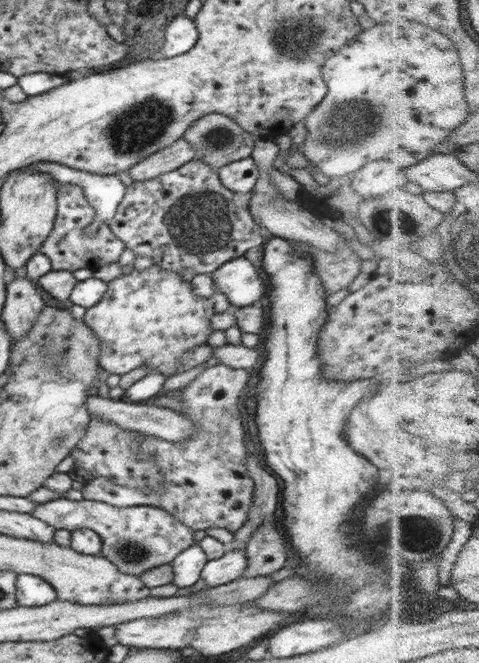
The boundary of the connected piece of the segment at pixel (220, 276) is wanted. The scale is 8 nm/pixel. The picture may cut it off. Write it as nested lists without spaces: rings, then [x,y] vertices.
[[[236,257],[211,272],[215,289],[226,295],[233,308],[254,305],[266,292],[256,265],[247,257]]]

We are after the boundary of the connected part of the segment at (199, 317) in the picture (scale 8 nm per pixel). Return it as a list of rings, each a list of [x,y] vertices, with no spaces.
[[[153,264],[146,270],[136,270],[133,268],[126,270],[122,275],[120,275],[120,277],[117,277],[107,283],[108,289],[106,290],[104,297],[102,297],[94,306],[87,308],[85,315],[83,316],[83,320],[92,329],[95,337],[99,340],[100,354],[97,358],[99,368],[103,368],[111,374],[123,375],[127,372],[133,371],[135,368],[144,366],[148,367],[150,372],[162,373],[164,376],[169,377],[178,373],[176,368],[178,368],[184,352],[200,344],[208,344],[208,337],[214,332],[210,324],[210,317],[216,314],[214,311],[214,304],[212,304],[212,301],[208,298],[196,297],[196,295],[194,295],[191,282],[184,281],[180,273],[174,272],[172,269],[157,268]]]

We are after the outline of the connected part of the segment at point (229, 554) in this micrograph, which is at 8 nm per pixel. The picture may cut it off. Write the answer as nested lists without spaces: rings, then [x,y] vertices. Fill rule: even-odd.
[[[228,549],[218,560],[210,560],[200,573],[200,580],[206,587],[220,586],[233,580],[240,579],[241,574],[248,568],[245,550]]]

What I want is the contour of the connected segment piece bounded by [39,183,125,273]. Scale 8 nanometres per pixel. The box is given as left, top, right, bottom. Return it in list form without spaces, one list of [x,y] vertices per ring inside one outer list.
[[[63,183],[63,186],[57,189],[57,201],[58,208],[53,229],[39,250],[51,260],[53,270],[73,273],[80,268],[89,268],[95,271],[104,264],[118,261],[120,254],[124,252],[125,243],[114,236],[108,224],[101,224],[95,234],[84,233],[95,220],[95,210],[87,201],[81,186]]]

